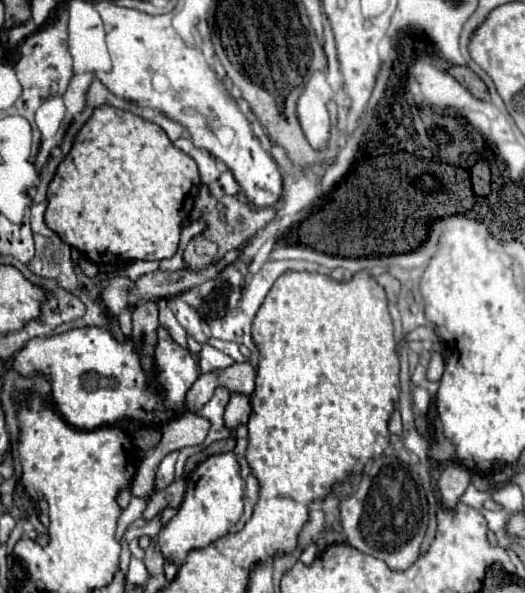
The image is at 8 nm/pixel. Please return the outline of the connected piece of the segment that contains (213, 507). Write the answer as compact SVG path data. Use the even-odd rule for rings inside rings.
M232 452L206 458L196 470L186 478L188 490L184 496L178 514L168 522L168 526L158 534L158 548L164 560L170 560L176 566L182 566L186 554L198 548L206 548L218 538L226 536L230 526L242 516L242 492L244 480L240 478L240 468Z

